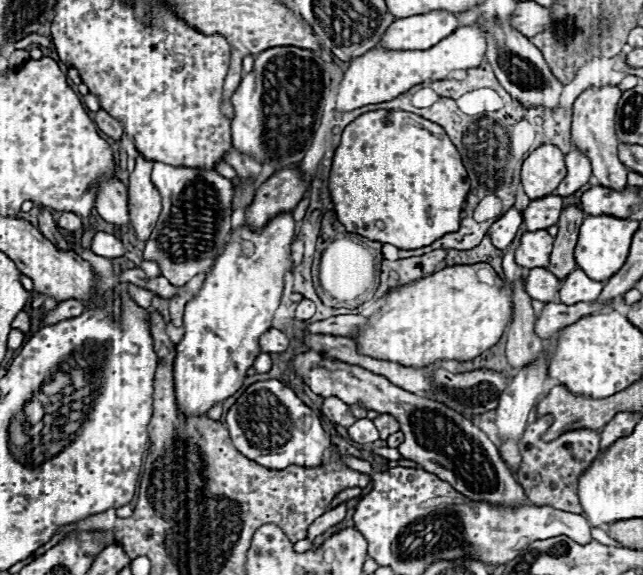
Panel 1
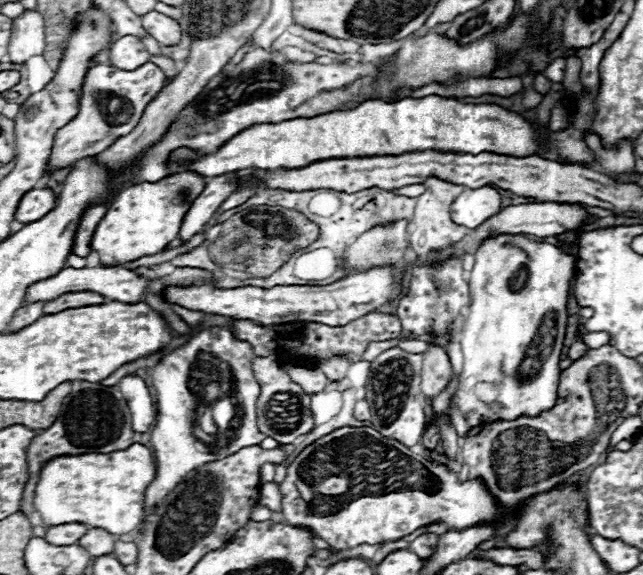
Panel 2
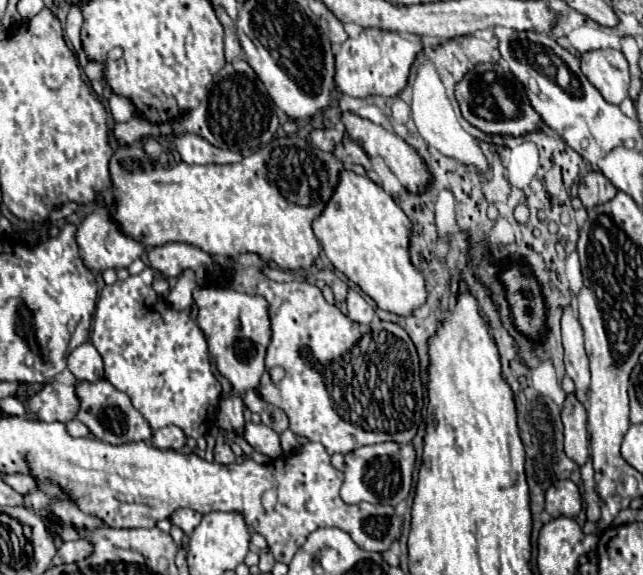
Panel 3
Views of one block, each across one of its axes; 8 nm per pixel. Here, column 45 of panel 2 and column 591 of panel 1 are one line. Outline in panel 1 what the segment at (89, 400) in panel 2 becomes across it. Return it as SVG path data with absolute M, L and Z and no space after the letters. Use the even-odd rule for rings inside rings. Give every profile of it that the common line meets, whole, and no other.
M546 414L528 424L524 441L521 439L519 443L522 462L520 462L520 470L518 470L518 474L514 474L514 478L524 488L524 494L532 504L546 504L546 506L552 506L552 508L558 508L564 512L584 514L584 510L580 506L580 498L578 498L578 478L596 460L598 450L600 450L600 446L598 446L600 434L596 430L580 428L580 430L566 432L552 442L542 442L540 436L548 430L550 422L552 422L552 416Z

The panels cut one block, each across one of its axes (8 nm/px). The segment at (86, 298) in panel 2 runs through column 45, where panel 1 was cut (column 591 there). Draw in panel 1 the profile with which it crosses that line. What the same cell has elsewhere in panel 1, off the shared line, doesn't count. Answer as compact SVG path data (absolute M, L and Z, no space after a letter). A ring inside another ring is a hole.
M548 302L544 306L540 318L536 320L536 334L544 340L552 338L558 330L562 330L562 326L570 326L576 320L580 320L582 316L588 316L592 312L594 312L594 306L586 304L586 302L572 304L572 306Z

